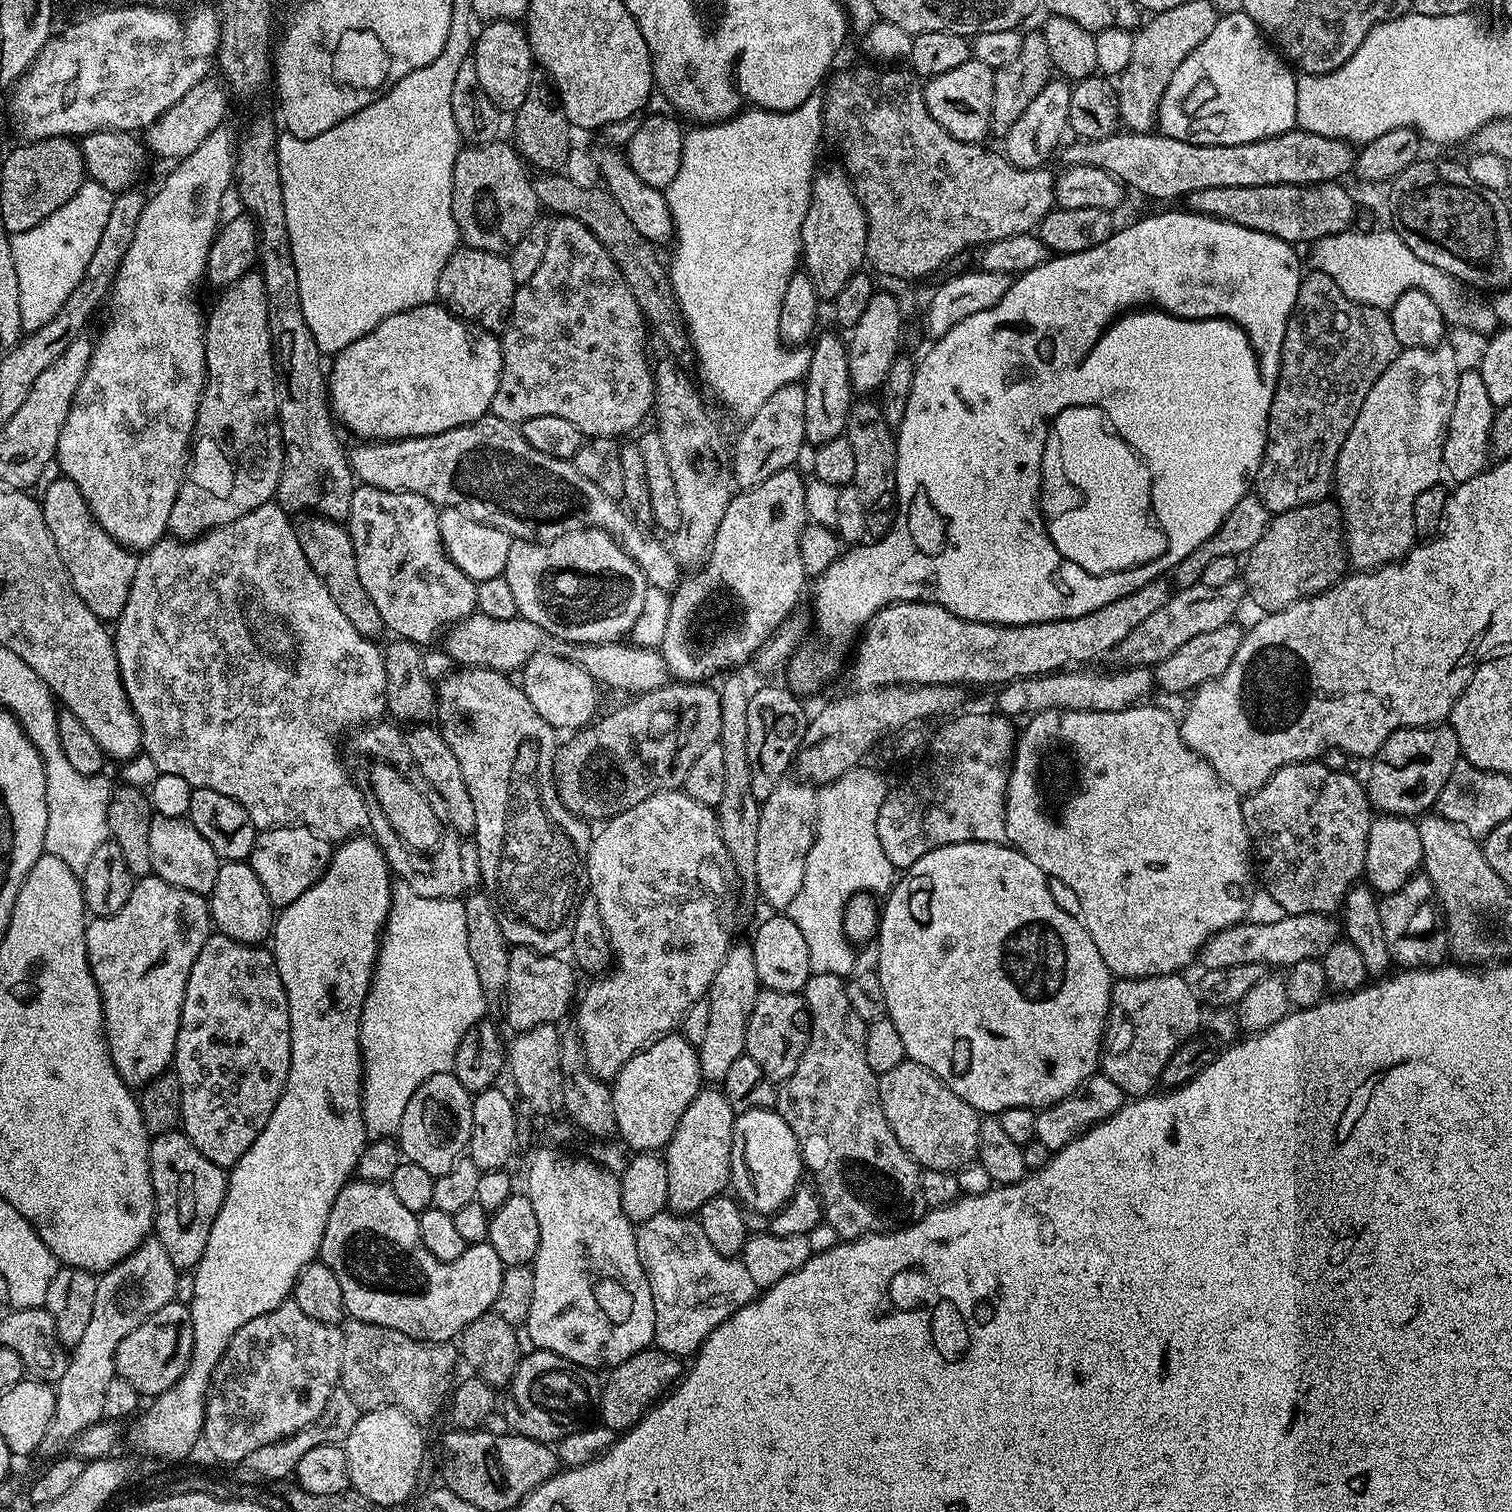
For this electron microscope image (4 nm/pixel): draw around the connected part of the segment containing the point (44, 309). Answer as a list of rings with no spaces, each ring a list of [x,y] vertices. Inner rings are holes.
[[[86,182],[76,191],[74,198],[70,198],[66,206],[58,206],[50,218],[11,237],[14,270],[18,274],[20,326],[25,333],[31,334],[46,326],[54,314],[64,309],[66,298],[70,298],[80,284],[82,274],[86,274],[86,265],[98,246],[98,238],[102,238],[113,195],[101,184]]]

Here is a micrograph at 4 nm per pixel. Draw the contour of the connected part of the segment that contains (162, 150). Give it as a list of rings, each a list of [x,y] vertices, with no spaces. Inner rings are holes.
[[[209,78],[198,82],[194,90],[190,90],[183,98],[178,98],[178,102],[174,102],[174,106],[170,106],[170,110],[162,113],[143,133],[142,140],[147,151],[153,157],[165,156],[176,162],[194,154],[194,150],[198,150],[198,146],[206,142],[209,134],[227,121],[224,119],[228,116],[228,100],[230,101],[230,92],[223,79]]]

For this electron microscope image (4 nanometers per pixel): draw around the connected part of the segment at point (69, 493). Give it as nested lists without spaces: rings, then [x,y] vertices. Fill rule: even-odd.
[[[61,478],[51,483],[40,500],[40,509],[42,518],[46,518],[46,530],[50,530],[54,546],[58,546],[58,554],[70,574],[78,598],[90,606],[98,619],[105,622],[117,620],[134,582],[137,557],[102,530],[100,523],[92,517],[86,498],[82,498],[82,490],[78,490],[72,480]]]

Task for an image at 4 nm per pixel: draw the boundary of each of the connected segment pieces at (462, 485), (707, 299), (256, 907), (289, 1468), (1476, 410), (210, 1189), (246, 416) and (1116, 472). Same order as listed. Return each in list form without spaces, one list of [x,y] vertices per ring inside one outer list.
[[[494,415],[483,416],[469,424],[458,426],[454,430],[446,430],[437,436],[412,436],[409,440],[385,440],[383,442],[360,442],[357,443],[357,448],[353,452],[347,453],[349,464],[352,465],[352,475],[356,477],[360,484],[372,484],[376,488],[384,490],[394,490],[395,492],[413,492],[414,494],[422,494],[422,498],[426,498],[431,504],[436,505],[437,508],[457,508],[462,510],[462,514],[466,514],[470,518],[474,518],[483,524],[489,524],[495,528],[501,528],[509,536],[518,540],[535,541],[536,524],[553,524],[557,529],[557,533],[563,534],[565,532],[574,532],[577,528],[605,528],[607,532],[616,539],[626,550],[626,554],[630,554],[634,558],[634,562],[642,570],[645,580],[649,585],[660,587],[666,593],[671,593],[678,583],[678,565],[671,554],[669,545],[664,544],[660,540],[655,540],[654,537],[648,533],[647,527],[641,526],[632,519],[631,515],[613,497],[602,494],[602,490],[598,490],[598,486],[594,486],[594,482],[590,482],[586,478],[582,478],[582,474],[578,474],[575,463],[571,460],[559,460],[550,454],[542,454],[542,450],[534,450],[534,446],[530,446],[530,442],[526,442],[523,431],[517,425],[506,422],[502,418]]]
[[[820,94],[806,98],[802,106],[789,112],[767,112],[764,108],[749,107],[740,111],[737,116],[721,120],[718,124],[701,124],[692,126],[692,129],[689,127],[684,134],[682,166],[678,166],[678,174],[666,190],[672,215],[674,245],[676,244],[672,264],[670,260],[672,289],[680,307],[680,315],[684,317],[684,326],[688,329],[691,347],[694,352],[696,348],[697,354],[700,355],[700,376],[708,383],[709,390],[720,396],[721,402],[741,418],[754,415],[758,406],[762,406],[762,402],[766,402],[766,398],[770,398],[774,390],[801,381],[808,371],[809,353],[803,347],[785,344],[778,330],[778,314],[782,314],[782,294],[786,294],[786,282],[790,282],[793,272],[797,271],[798,261],[802,256],[802,222],[806,222],[806,210],[812,197],[812,177],[818,168],[816,147],[820,144],[820,136],[822,140],[824,135],[824,96]]]
[[[242,860],[221,863],[210,893],[210,920],[219,935],[243,944],[260,946],[271,937],[274,905],[266,890],[262,890],[262,882],[258,882],[258,874],[254,874],[251,863]]]
[[[338,1386],[330,1394],[330,1402],[326,1402],[326,1410],[322,1410],[322,1414],[318,1414],[318,1418],[314,1418],[314,1422],[310,1422],[310,1426],[306,1426],[293,1436],[287,1436],[278,1442],[270,1442],[270,1446],[258,1446],[258,1450],[246,1454],[246,1458],[242,1462],[243,1467],[248,1467],[254,1475],[261,1476],[264,1482],[289,1479],[295,1473],[300,1459],[309,1450],[327,1444],[343,1445],[344,1441],[348,1439],[350,1430],[354,1430],[354,1426],[358,1426],[358,1418],[361,1414],[362,1410],[358,1406],[358,1402],[354,1402],[354,1398],[350,1398],[350,1394],[343,1386]]]
[[[1461,371],[1458,378],[1458,398],[1454,398],[1454,410],[1450,414],[1448,433],[1444,439],[1444,468],[1459,482],[1474,478],[1485,471],[1490,464],[1490,441],[1492,439],[1492,420],[1497,409],[1492,407],[1490,394],[1486,394],[1486,385],[1479,371]]]
[[[173,1130],[151,1137],[148,1146],[148,1173],[156,1199],[155,1239],[160,1241],[162,1250],[170,1254],[170,1262],[174,1262],[178,1270],[195,1269],[204,1256],[206,1238],[210,1238],[210,1226],[214,1226],[214,1218],[218,1218],[218,1210],[226,1198],[228,1178],[225,1169],[219,1168],[214,1162],[210,1162],[210,1158],[203,1156],[188,1141],[183,1131]]]
[[[253,270],[247,272],[242,278],[238,278],[233,284],[228,285],[219,293],[220,296],[216,300],[216,305],[213,306],[212,312],[210,308],[210,315],[206,320],[206,327],[204,329],[204,345],[206,346],[206,362],[208,363],[208,377],[204,383],[204,393],[200,399],[200,404],[196,407],[196,431],[190,445],[190,455],[188,458],[188,466],[184,470],[184,476],[180,479],[180,489],[178,490],[178,498],[174,498],[174,510],[170,510],[170,522],[168,523],[168,532],[177,540],[194,540],[198,536],[204,535],[211,528],[217,528],[219,524],[229,524],[238,518],[242,518],[242,514],[246,514],[250,510],[254,510],[258,506],[269,503],[275,497],[276,487],[278,486],[278,478],[282,474],[282,462],[284,461],[284,443],[282,442],[282,434],[280,433],[280,409],[278,407],[278,377],[276,374],[276,365],[272,359],[272,339],[270,338],[270,326],[268,325],[268,315],[266,314],[266,290],[264,289],[264,277],[260,275],[259,271]]]
[[[1092,404],[1062,410],[1048,426],[1048,437],[1044,443],[1043,456],[1040,459],[1040,511],[1044,518],[1044,527],[1048,529],[1048,537],[1054,542],[1056,549],[1070,562],[1082,566],[1082,570],[1086,570],[1095,576],[1130,570],[1131,568],[1137,568],[1140,564],[1148,564],[1151,560],[1157,560],[1168,549],[1164,532],[1156,523],[1152,511],[1152,475],[1148,473],[1147,464],[1120,437],[1120,433],[1108,423],[1108,415]]]

